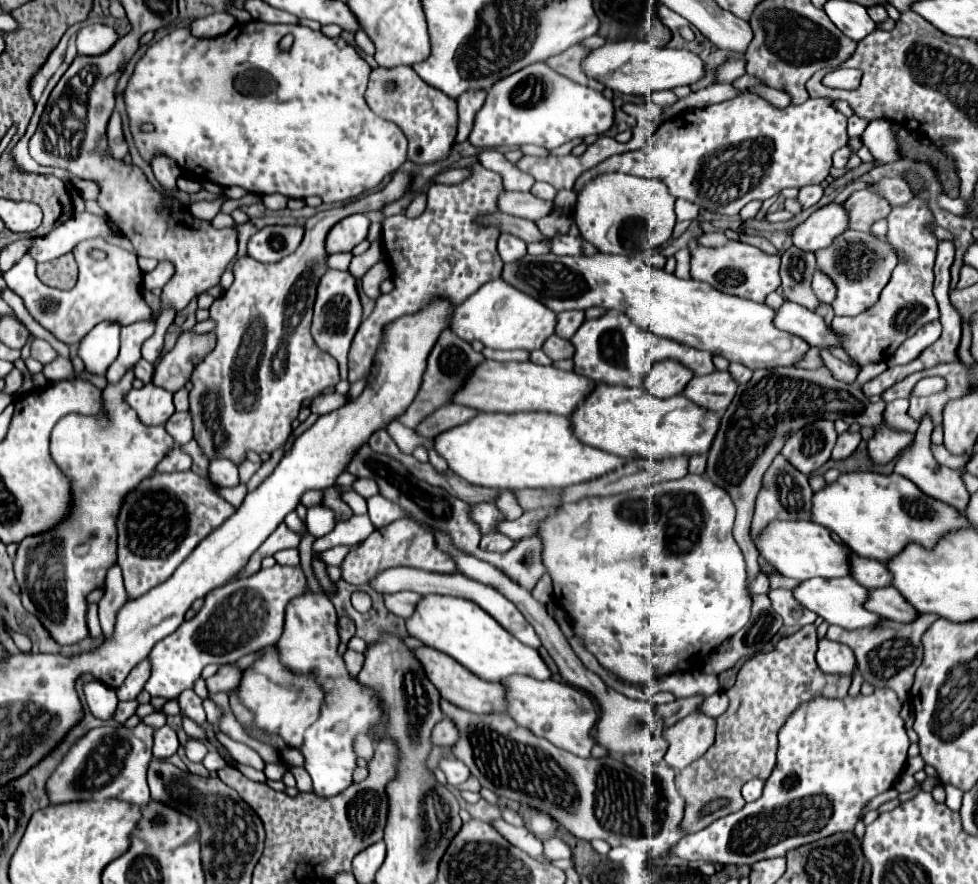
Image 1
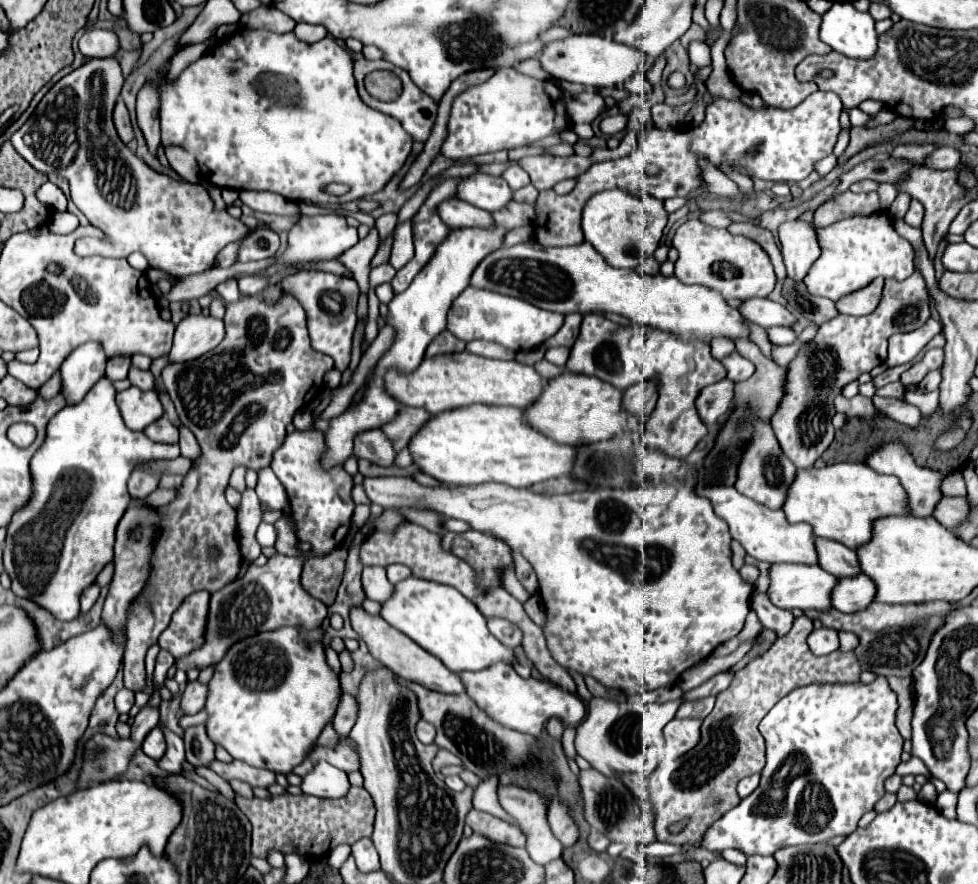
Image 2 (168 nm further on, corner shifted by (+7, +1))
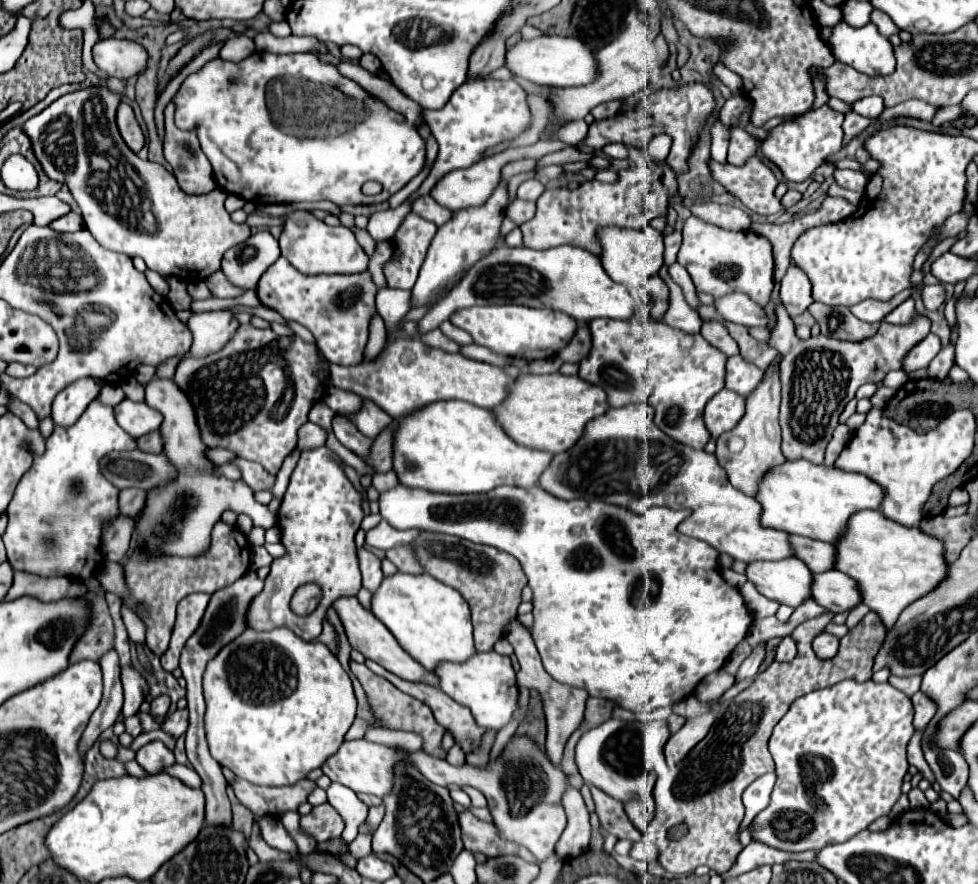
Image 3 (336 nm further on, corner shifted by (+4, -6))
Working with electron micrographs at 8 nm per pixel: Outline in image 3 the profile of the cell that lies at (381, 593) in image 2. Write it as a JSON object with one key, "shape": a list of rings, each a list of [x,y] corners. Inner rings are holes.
{"shape":[[[360,547],[358,549],[358,561],[360,561],[360,571],[362,571],[362,587],[376,591],[382,583],[382,569],[380,569],[380,559],[370,553],[368,549]]]}

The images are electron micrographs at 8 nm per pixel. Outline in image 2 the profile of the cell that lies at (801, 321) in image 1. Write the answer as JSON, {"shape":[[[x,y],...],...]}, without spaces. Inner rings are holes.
{"shape":[[[749,298],[741,304],[739,312],[747,316],[749,322],[771,328],[771,326],[793,326],[797,318],[779,302],[773,302],[769,298]]]}

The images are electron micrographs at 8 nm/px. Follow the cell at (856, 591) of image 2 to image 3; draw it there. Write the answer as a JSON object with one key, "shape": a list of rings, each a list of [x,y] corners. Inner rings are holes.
{"shape":[[[834,569],[824,573],[814,573],[810,595],[826,611],[834,613],[854,609],[858,603],[862,603],[862,595],[858,595],[858,585],[852,583],[850,577]]]}

